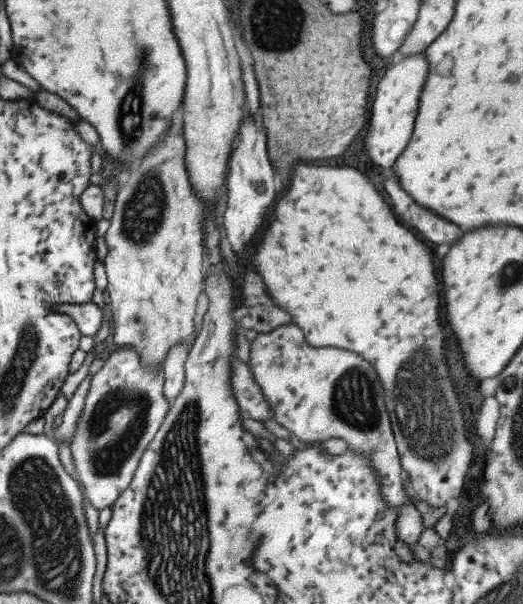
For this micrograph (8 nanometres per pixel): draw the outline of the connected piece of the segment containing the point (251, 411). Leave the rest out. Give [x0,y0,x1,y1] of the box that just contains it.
[230,357,273,424]

